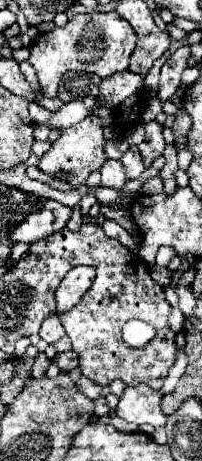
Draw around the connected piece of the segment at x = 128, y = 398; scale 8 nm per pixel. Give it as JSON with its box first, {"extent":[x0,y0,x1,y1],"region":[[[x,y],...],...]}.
{"extent":[115,384,167,426],"region":[[[147,384],[127,386],[119,398],[115,414],[125,422],[133,422],[139,426],[141,424],[163,426],[167,416],[161,412],[159,402],[161,402],[159,390],[153,390]]]}

